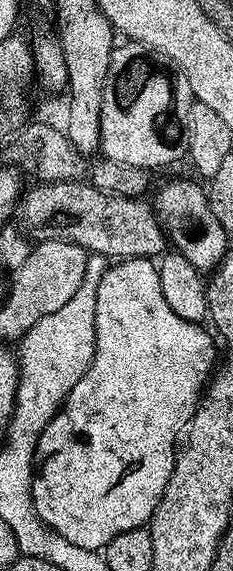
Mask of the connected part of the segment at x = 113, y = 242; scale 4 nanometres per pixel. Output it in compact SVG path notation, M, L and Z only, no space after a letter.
M87 180L35 184L28 194L26 191L22 195L17 218L23 221L23 234L36 243L49 240L72 242L90 253L104 254L108 260L154 259L169 246L164 223L146 197L103 194Z

